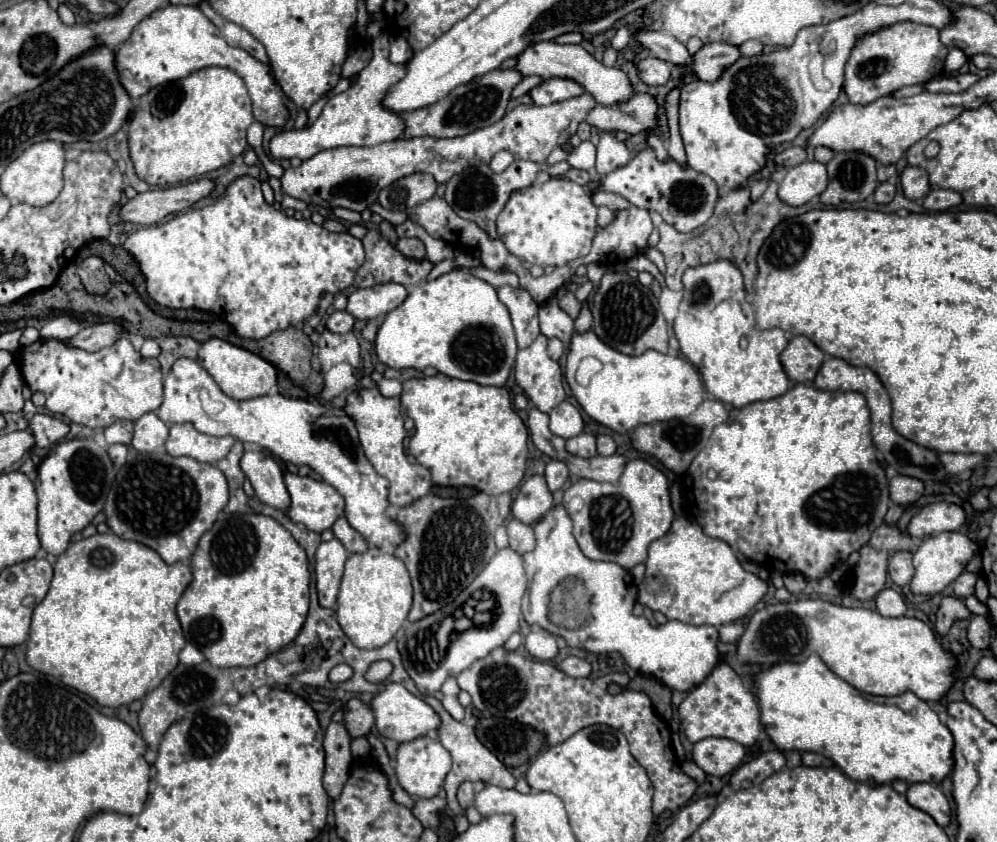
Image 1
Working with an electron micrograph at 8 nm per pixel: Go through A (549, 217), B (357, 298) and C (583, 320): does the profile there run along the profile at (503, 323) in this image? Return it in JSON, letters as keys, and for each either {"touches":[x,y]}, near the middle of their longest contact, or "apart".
{"A":"apart","B":{"touches":[397,305]},"C":"apart"}

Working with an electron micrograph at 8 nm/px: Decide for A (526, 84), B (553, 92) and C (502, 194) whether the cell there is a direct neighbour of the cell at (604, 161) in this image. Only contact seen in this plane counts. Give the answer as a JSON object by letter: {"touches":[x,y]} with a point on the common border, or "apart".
{"A":"apart","B":"apart","C":"apart"}

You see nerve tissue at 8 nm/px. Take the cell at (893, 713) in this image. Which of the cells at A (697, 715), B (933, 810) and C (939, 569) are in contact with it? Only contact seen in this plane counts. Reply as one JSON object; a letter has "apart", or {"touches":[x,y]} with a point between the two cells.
{"A":{"touches":[757,706]},"B":{"touches":[924,781]},"C":"apart"}

